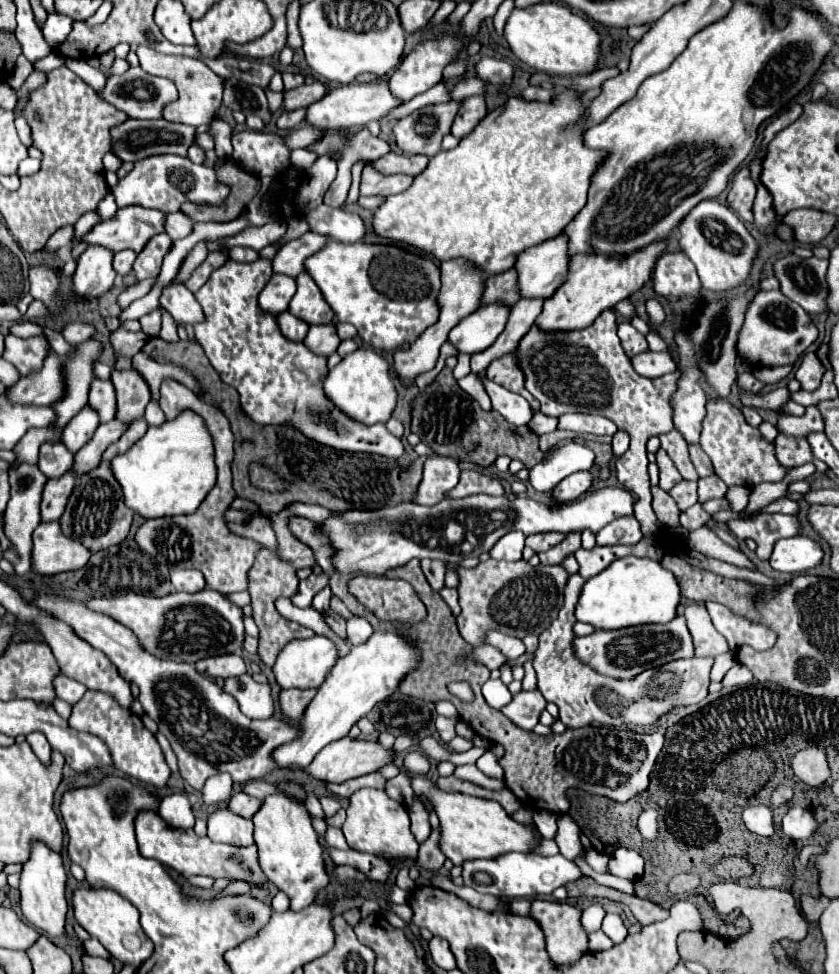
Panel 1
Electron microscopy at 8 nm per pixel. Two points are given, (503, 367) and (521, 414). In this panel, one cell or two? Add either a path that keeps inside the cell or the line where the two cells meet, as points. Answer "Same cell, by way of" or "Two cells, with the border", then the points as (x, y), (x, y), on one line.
Two cells, with the border (494, 382), (503, 386), (506, 390), (526, 398), (535, 413)

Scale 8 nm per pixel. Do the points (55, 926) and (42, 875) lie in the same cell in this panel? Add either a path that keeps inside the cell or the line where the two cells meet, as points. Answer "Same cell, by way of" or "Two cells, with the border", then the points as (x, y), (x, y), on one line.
Same cell, by way of (45, 901)

